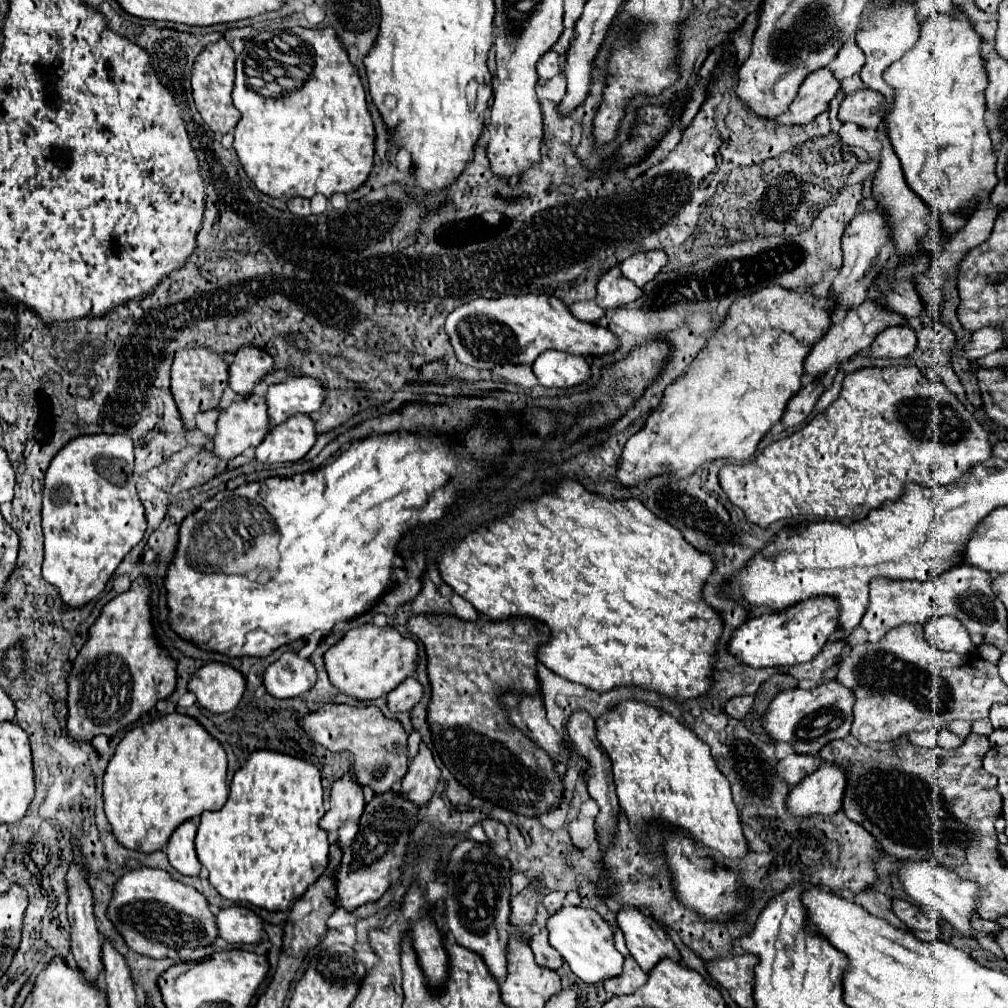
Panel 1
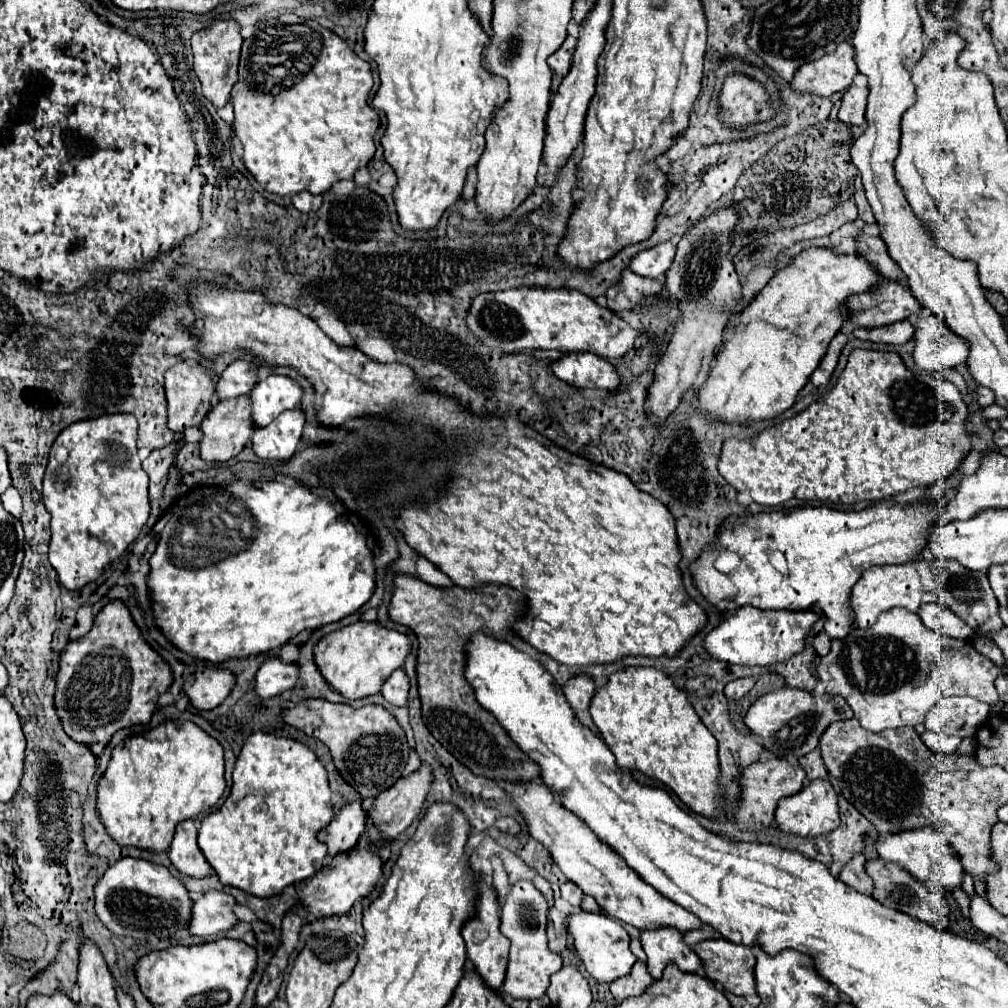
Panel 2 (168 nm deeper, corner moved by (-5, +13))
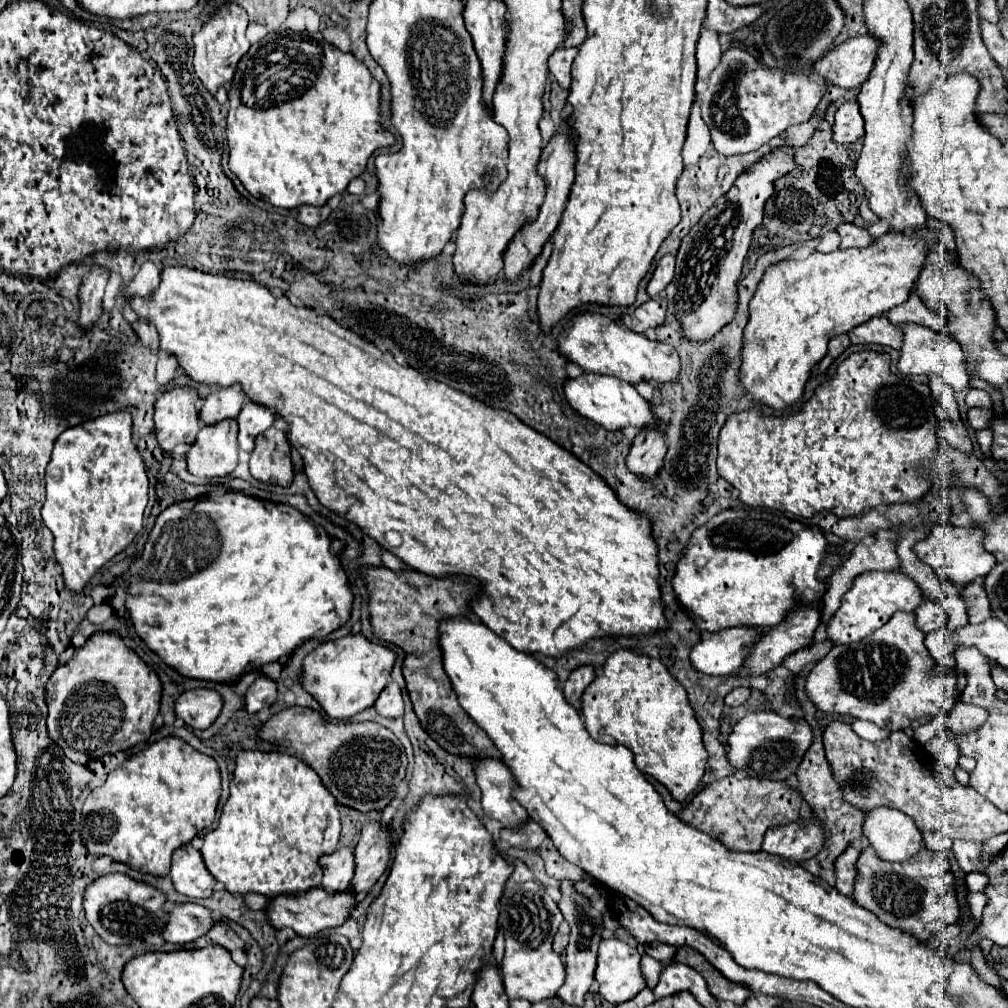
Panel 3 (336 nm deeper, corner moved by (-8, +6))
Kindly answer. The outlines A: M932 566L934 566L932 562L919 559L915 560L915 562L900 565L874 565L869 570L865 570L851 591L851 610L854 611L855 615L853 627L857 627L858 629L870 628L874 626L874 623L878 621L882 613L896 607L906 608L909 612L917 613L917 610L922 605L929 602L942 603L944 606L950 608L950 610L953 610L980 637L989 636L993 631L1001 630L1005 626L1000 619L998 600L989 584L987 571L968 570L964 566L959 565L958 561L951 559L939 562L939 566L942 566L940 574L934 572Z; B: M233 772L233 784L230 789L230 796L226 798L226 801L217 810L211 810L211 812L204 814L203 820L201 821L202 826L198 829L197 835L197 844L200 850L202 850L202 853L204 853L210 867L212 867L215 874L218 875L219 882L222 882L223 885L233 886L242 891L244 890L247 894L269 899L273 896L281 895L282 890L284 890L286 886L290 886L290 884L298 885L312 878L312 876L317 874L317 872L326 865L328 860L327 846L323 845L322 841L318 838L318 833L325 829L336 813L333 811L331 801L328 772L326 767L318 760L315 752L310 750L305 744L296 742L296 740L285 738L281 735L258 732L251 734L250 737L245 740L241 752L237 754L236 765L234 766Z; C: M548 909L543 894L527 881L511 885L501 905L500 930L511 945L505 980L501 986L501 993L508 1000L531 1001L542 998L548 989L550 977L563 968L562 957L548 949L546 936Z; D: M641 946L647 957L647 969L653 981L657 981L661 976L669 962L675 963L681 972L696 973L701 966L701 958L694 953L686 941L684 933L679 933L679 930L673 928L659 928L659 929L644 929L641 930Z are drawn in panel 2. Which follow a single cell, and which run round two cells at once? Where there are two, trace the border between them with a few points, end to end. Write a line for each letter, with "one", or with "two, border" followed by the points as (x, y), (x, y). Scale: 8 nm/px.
A: one
B: one
C: one
D: one

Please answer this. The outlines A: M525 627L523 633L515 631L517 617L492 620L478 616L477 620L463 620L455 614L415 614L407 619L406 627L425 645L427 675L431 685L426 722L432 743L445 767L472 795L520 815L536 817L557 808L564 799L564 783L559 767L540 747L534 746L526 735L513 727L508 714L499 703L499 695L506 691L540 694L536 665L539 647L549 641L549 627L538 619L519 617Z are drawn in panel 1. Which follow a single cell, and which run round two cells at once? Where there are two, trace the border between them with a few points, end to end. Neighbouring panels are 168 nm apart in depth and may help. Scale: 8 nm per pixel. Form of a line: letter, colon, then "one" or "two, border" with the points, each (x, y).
A: one

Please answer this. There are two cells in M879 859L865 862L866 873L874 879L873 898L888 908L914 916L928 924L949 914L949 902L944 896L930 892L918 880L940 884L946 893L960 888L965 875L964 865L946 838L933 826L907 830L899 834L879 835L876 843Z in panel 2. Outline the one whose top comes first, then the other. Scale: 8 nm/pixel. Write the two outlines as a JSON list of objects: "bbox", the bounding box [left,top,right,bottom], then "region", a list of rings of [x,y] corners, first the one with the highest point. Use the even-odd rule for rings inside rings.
[{"bbox":[876,826,965,893],"region":[[[926,826],[916,830],[907,830],[899,834],[879,835],[876,843],[877,854],[886,862],[898,864],[917,880],[930,880],[940,884],[946,893],[960,888],[965,875],[964,865],[946,838],[933,826]]]},{"bbox":[865,859,949,924],"region":[[[871,859],[865,862],[866,873],[874,879],[873,898],[888,908],[914,916],[928,924],[934,924],[938,918],[949,914],[949,902],[944,896],[930,892],[916,878],[902,869],[898,864],[883,859]]]}]

